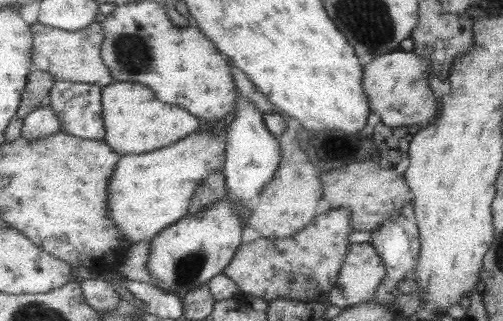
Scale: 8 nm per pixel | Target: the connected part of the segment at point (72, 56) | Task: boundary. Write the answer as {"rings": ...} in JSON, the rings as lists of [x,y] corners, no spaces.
{"rings":[[[36,22],[32,25],[34,31],[34,46],[32,59],[34,68],[40,71],[50,71],[57,81],[76,81],[99,85],[102,89],[115,83],[111,69],[104,63],[102,44],[105,31],[102,23],[92,23],[86,29],[70,32],[56,29]]]}

